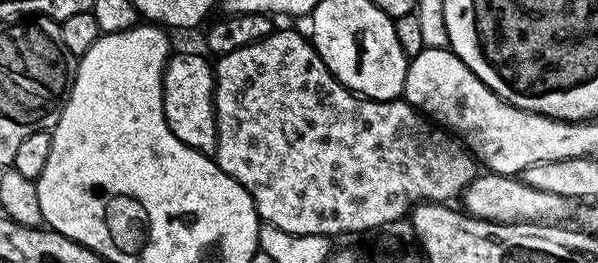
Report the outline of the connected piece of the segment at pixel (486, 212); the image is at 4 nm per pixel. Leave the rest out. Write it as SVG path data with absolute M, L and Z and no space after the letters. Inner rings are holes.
M490 171L476 176L461 194L461 205L470 216L486 221L504 223L557 223L566 220L573 209L573 203L561 195L549 195L549 191L537 191L515 175L504 175Z

